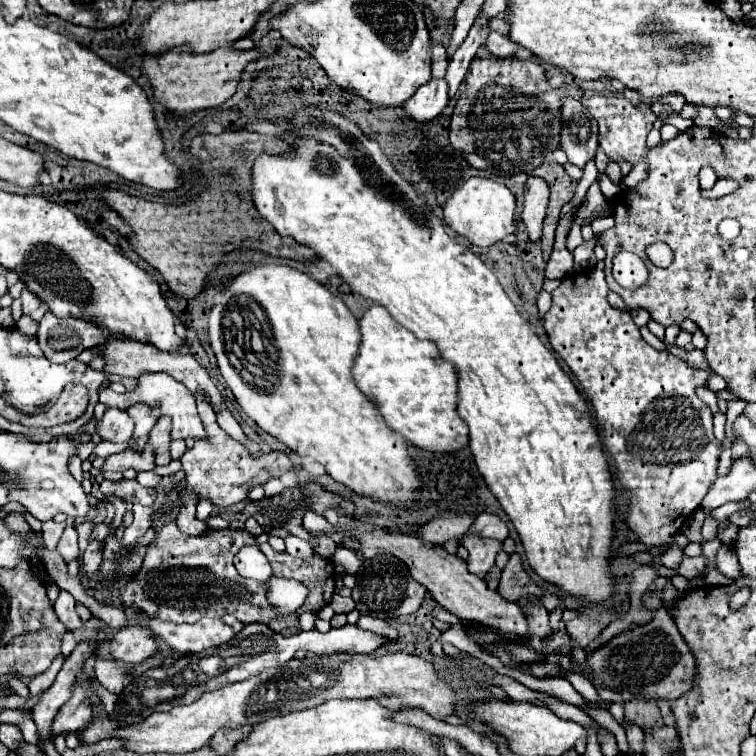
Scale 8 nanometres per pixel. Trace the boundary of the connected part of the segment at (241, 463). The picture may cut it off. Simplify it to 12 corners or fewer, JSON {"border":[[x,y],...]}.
{"border":[[196,399],[206,437],[180,459],[186,491],[228,507],[294,469],[284,451],[258,461]]}

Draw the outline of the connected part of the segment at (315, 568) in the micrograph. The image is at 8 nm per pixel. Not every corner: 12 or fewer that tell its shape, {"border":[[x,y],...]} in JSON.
{"border":[[268,543],[262,553],[272,575],[308,585],[304,611],[314,613],[334,595],[334,565],[316,553],[290,559]]}

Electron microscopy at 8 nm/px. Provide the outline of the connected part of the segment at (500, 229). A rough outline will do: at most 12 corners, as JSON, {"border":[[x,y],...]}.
{"border":[[470,177],[442,205],[478,247],[516,231],[506,185]]}

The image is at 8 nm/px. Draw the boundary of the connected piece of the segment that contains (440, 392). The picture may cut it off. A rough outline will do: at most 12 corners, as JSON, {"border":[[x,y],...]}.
{"border":[[384,307],[358,319],[356,387],[408,443],[462,449],[458,377]]}

